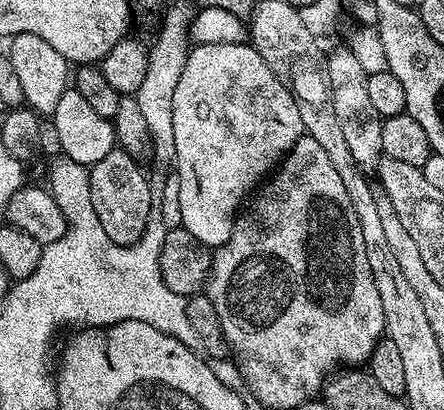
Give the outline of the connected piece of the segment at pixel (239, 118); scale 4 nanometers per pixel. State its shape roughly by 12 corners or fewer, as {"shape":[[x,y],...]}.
{"shape":[[251,43],[174,90],[183,228],[213,250],[305,135]]}

